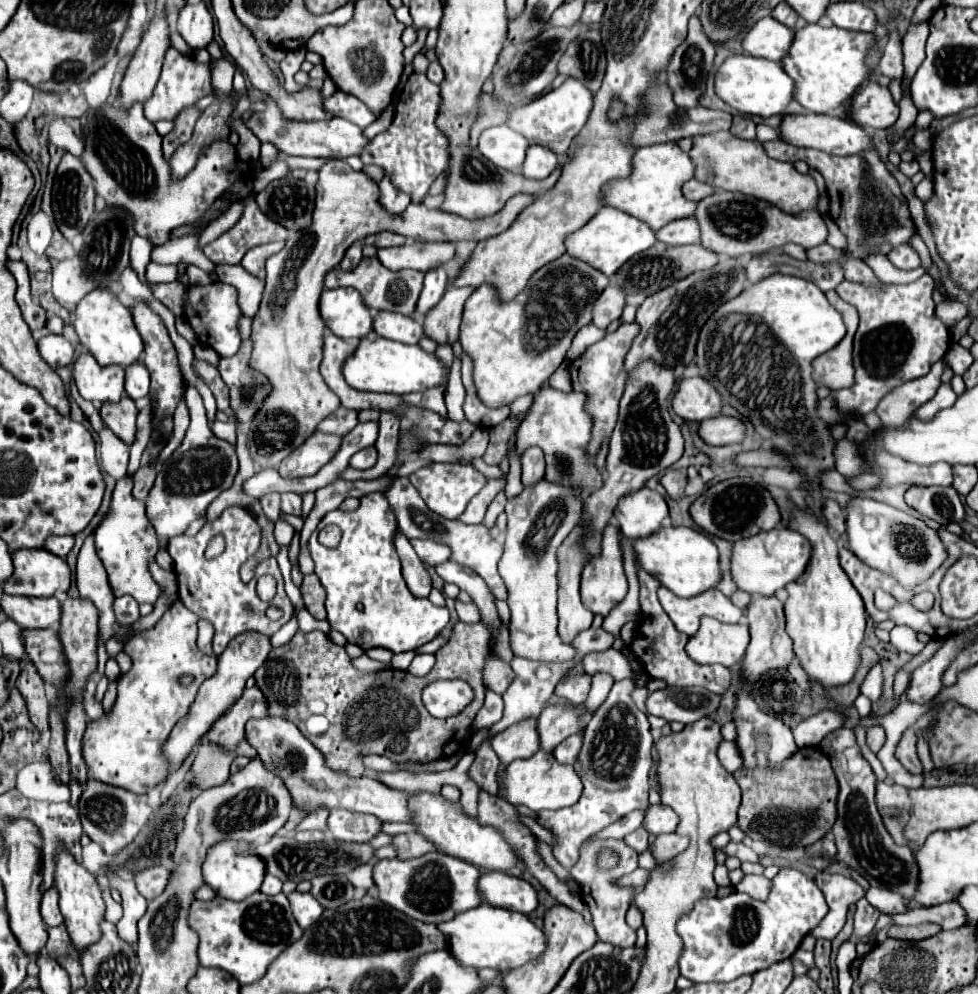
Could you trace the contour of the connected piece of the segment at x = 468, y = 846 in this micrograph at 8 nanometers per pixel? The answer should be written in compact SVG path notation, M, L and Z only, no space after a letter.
M421 792L421 794L411 794L409 796L409 806L413 812L411 822L417 824L419 832L429 838L439 852L461 858L469 864L479 866L481 870L499 870L499 872L507 872L511 870L519 858L513 852L513 848L503 840L501 832L495 830L493 826L481 826L475 818L469 818L463 814L463 810L459 806L455 806L453 802L445 800L439 794L429 794L429 792Z

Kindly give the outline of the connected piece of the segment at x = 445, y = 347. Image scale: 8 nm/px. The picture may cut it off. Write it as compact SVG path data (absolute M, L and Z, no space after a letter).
M442 344L438 345L440 347L436 348L435 354L437 354L437 358L447 366L447 370L451 370L451 366L454 359L454 353L451 345L449 344Z

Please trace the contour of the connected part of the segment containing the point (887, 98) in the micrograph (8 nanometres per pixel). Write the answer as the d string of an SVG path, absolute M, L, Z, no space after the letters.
M869 82L867 86L863 86L863 90L859 90L859 94L855 94L851 108L845 110L843 116L851 118L863 128L879 130L895 124L899 116L899 106L895 104L887 86Z

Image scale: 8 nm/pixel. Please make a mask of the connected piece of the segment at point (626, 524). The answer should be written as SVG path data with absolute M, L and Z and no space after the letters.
M647 486L635 490L635 494L625 494L615 508L619 528L631 540L657 532L667 516L665 498Z

